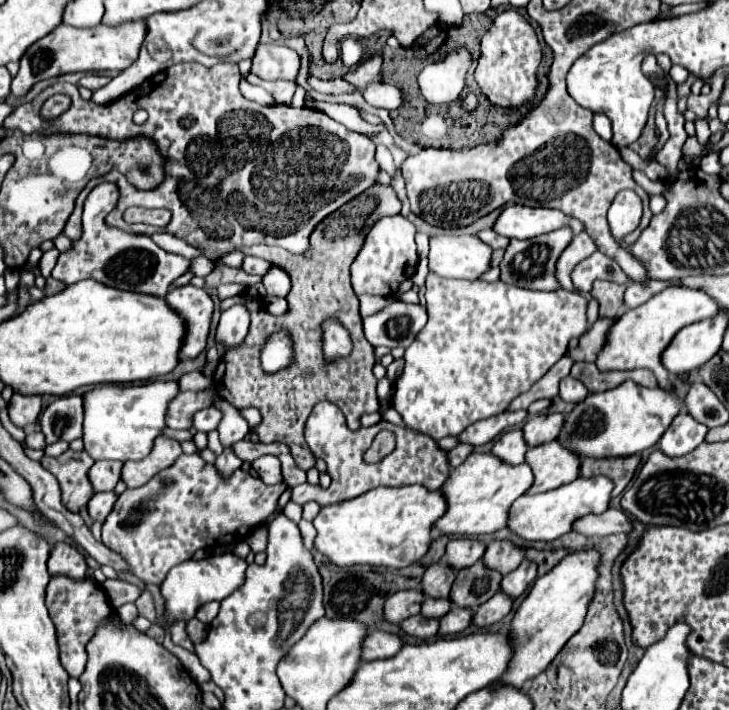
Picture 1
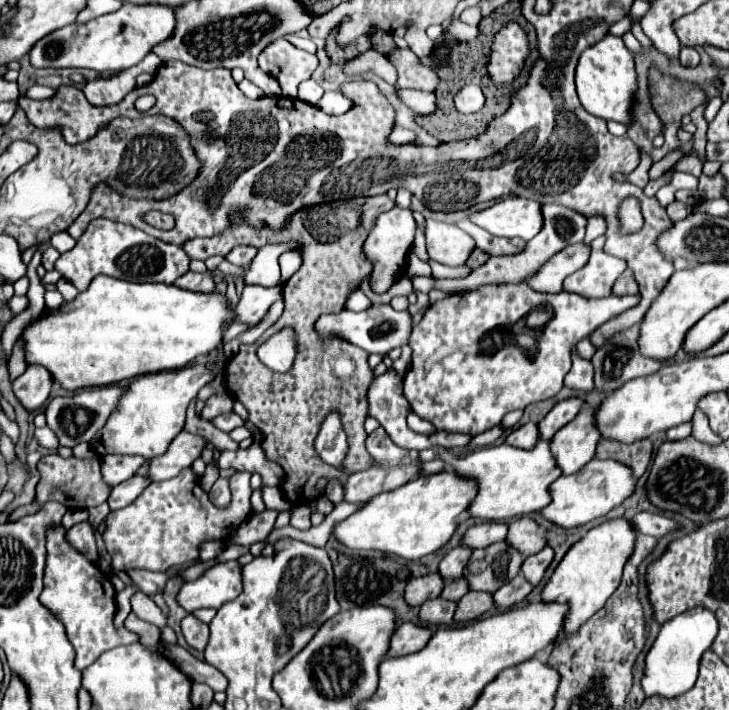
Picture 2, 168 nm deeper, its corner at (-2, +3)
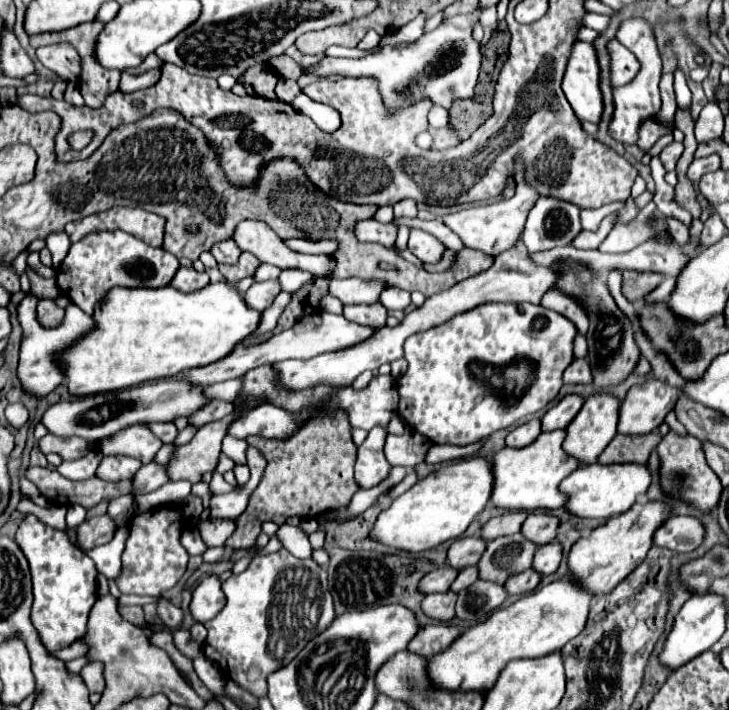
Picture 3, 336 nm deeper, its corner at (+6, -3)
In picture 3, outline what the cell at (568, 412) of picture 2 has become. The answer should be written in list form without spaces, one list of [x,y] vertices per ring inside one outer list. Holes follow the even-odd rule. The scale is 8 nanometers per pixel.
[[[571,393],[571,395],[565,395],[555,407],[551,407],[541,423],[543,423],[543,431],[553,431],[553,429],[565,429],[573,419],[575,415],[579,413],[579,409],[583,407],[585,403],[585,397],[583,395],[577,395],[577,393]]]

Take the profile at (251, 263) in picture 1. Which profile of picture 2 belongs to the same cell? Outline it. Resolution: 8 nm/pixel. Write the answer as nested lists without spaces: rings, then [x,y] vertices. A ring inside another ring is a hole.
[[[235,247],[229,255],[227,261],[231,261],[233,265],[239,265],[243,269],[247,269],[251,265],[251,259],[255,259],[255,247]]]

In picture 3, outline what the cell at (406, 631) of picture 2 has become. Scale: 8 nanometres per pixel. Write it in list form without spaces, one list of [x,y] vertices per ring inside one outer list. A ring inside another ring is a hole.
[[[453,625],[421,627],[419,633],[415,635],[415,639],[409,643],[409,651],[417,653],[421,657],[431,657],[431,655],[447,649],[447,645],[451,645],[451,641],[455,641],[455,637],[459,637],[459,633],[461,633],[461,629],[457,629]]]

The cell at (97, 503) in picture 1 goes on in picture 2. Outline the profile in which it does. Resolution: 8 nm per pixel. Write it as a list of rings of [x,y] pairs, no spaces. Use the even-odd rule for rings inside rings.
[[[135,475],[135,477],[131,477],[131,479],[127,479],[127,481],[119,483],[119,485],[115,485],[115,487],[111,489],[109,499],[107,499],[109,509],[111,509],[111,511],[117,511],[117,509],[127,507],[133,499],[139,497],[139,493],[141,493],[149,483],[151,483],[151,481],[147,481],[147,477]]]

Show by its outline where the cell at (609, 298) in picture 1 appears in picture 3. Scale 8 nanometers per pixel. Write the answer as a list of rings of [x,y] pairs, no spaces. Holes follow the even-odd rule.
[[[623,271],[623,295],[635,303],[639,299],[645,299],[659,283],[663,281],[661,273],[653,273],[653,271]]]

